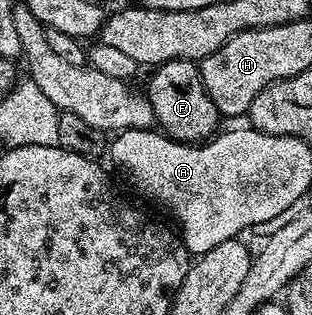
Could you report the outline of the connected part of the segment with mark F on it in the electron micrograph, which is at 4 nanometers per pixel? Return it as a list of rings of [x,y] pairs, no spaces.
[[[169,60],[153,69],[144,95],[150,101],[157,127],[182,144],[199,145],[219,131],[220,117],[202,81],[201,67],[193,60]]]

